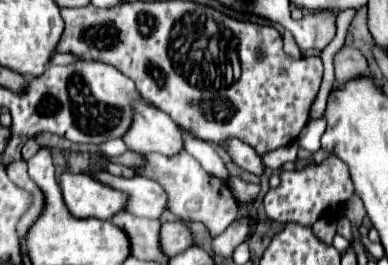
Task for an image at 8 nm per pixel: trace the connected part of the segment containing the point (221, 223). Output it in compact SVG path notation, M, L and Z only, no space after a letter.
M180 151L174 157L166 157L160 153L146 153L142 155L146 159L144 167L134 169L138 175L146 175L152 181L158 181L162 185L162 189L168 195L168 203L166 209L172 211L178 219L182 221L198 221L204 223L208 227L210 237L214 239L216 235L220 235L222 231L226 231L228 225L232 225L234 221L238 221L238 217L248 217L248 225L250 225L250 235L256 229L258 223L258 213L254 209L252 203L244 203L240 205L240 201L234 197L232 189L228 187L228 183L224 183L220 177L210 175L204 171L204 167L186 151Z

